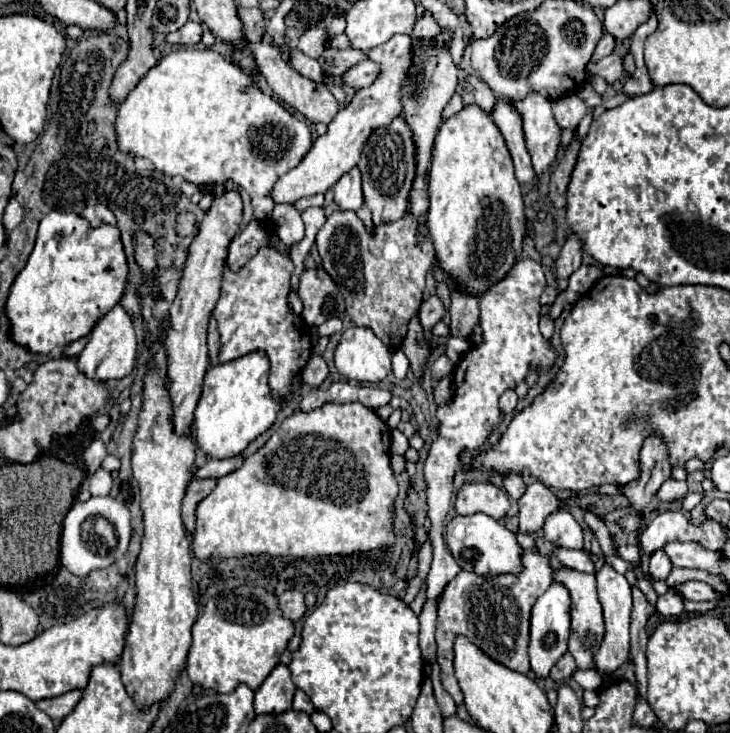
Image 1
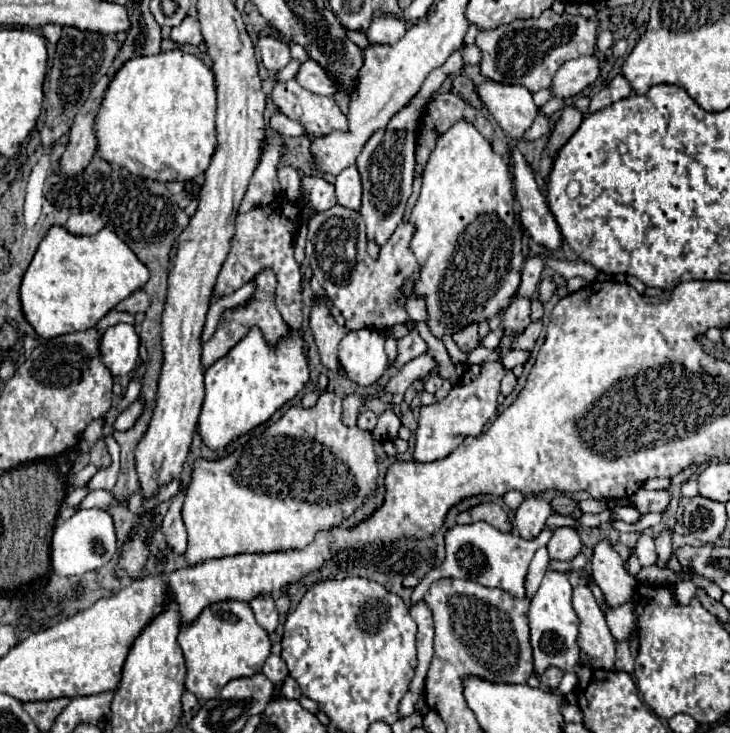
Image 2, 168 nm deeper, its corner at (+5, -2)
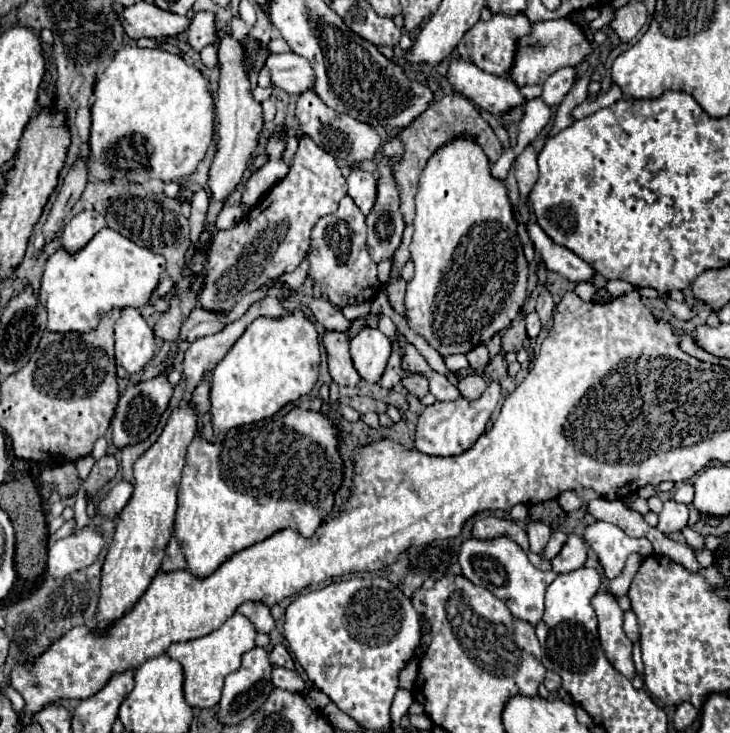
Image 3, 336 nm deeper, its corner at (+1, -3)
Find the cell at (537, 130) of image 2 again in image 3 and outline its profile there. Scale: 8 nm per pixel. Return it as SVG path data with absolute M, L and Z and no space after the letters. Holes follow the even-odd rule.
M530 145L516 157L514 171L516 171L516 181L518 181L518 187L520 187L520 193L526 197L530 193L530 189L534 187L534 183L538 181L536 153L532 151Z

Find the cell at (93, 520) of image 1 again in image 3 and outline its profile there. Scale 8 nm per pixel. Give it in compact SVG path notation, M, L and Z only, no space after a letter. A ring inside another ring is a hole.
M96 525L82 529L78 535L60 539L48 547L46 573L64 579L66 575L92 565L104 547L104 539Z

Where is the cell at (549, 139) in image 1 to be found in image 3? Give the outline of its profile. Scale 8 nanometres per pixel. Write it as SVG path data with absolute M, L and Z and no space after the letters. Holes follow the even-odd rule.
M450 59L446 79L456 93L464 95L468 101L496 117L526 103L514 81L508 77L494 77L492 73L478 69L472 61Z

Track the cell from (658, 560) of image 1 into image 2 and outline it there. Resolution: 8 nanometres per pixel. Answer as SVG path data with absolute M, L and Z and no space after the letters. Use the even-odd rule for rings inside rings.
M662 532L662 534L656 538L656 554L658 554L656 566L658 566L658 568L666 568L668 562L670 562L670 558L672 558L670 532Z

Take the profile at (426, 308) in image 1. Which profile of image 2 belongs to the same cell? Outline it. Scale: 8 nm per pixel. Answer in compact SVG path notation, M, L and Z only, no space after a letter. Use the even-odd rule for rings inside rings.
M412 328L404 338L398 340L398 358L396 358L396 362L392 366L402 368L406 362L410 362L412 358L416 358L416 356L420 356L424 352L426 352L424 340L420 338L418 330Z

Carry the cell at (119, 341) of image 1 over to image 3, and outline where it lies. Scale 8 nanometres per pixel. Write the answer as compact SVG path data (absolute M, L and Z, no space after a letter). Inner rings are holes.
M124 307L116 321L116 359L128 373L140 373L154 353L154 331L138 309Z

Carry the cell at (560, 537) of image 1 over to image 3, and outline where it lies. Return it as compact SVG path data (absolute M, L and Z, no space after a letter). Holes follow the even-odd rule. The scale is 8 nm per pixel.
M570 535L562 551L552 559L554 573L570 573L584 567L586 561L586 543L578 535Z

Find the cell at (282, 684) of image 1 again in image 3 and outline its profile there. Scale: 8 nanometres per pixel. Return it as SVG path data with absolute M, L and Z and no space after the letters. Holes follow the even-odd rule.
M282 643L274 645L274 649L270 651L270 661L272 661L274 665L278 665L278 667L294 669L294 659L292 659L292 655L288 653L288 649L286 649Z

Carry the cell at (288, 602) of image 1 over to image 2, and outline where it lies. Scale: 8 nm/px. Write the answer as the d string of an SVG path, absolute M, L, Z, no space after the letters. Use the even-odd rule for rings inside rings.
M258 596L250 602L250 606L254 608L258 624L262 624L262 628L266 628L268 632L274 632L278 626L278 620L280 620L274 598L272 596Z

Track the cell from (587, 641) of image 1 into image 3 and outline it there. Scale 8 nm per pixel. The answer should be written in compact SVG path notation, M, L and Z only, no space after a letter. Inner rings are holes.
M596 593L592 605L598 615L598 633L608 661L628 679L634 679L632 641L622 631L622 609L610 593Z

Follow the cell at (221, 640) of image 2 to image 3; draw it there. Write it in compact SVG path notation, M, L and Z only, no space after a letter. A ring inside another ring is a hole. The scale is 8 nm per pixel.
M234 613L230 619L226 619L222 627L218 627L210 635L186 643L172 643L166 655L182 665L186 703L198 709L218 705L224 687L224 677L240 667L240 659L246 651L254 647L254 639L256 639L254 625L250 625L250 621L246 621L246 617L242 617L240 613Z

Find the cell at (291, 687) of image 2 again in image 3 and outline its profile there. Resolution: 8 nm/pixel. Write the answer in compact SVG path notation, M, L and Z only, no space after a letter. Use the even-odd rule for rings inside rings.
M272 665L272 683L274 683L274 687L290 689L290 691L304 691L304 687L306 687L306 683L300 675L296 675L294 671L276 667L276 665Z

